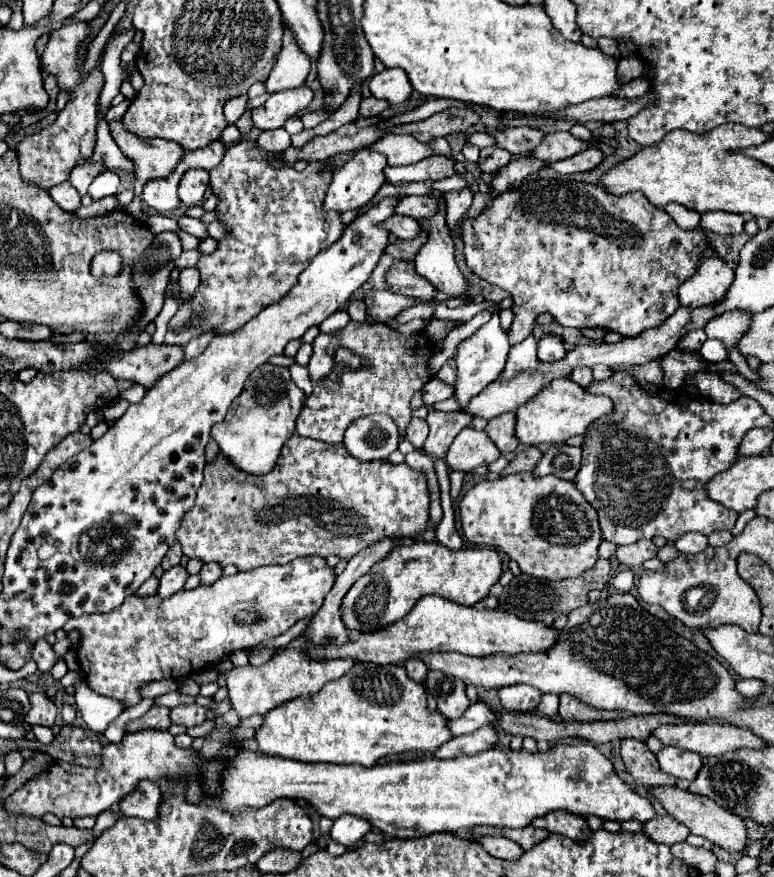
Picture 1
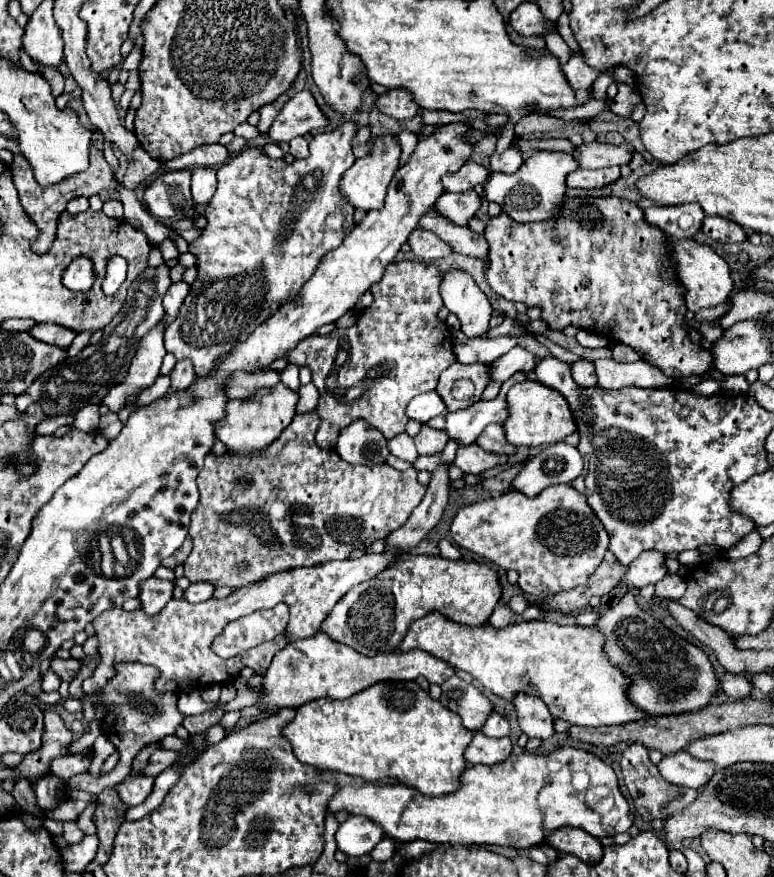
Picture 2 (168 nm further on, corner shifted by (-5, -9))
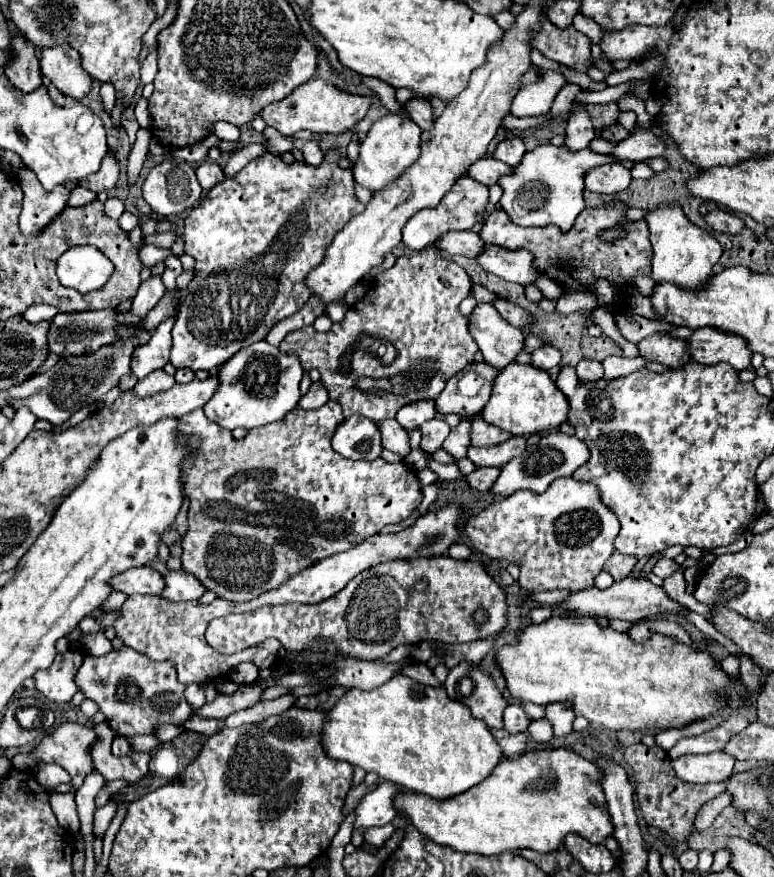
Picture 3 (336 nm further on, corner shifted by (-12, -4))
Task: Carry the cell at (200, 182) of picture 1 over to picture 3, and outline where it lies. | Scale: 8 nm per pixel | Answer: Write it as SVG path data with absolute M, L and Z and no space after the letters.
M203 162L195 172L197 172L197 180L203 190L211 190L215 184L219 184L225 178L223 168L213 162Z

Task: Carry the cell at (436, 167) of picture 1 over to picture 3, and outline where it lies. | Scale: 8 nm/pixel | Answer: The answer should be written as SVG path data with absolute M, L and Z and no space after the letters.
M481 158L481 160L477 160L477 162L469 168L467 176L471 176L473 180L477 180L477 182L481 182L481 184L485 184L485 186L491 186L491 184L495 184L501 176L511 174L511 172L513 172L513 168L507 166L507 164L503 164L501 160Z

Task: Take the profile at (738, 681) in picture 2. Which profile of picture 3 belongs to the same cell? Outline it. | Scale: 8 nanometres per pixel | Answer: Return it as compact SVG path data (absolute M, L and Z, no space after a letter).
M731 654L721 662L721 668L725 670L725 674L729 674L729 678L739 676L739 660L735 656L731 656Z

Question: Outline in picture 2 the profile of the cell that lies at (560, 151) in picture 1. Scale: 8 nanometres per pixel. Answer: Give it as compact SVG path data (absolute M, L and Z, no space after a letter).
M584 143L578 147L572 155L580 161L580 167L584 169L600 169L600 167L612 167L612 165L628 165L632 159L634 147L630 143L622 145L606 145L606 143Z

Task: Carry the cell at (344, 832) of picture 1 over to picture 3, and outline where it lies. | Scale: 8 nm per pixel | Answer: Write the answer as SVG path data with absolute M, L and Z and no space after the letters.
M381 782L375 790L367 792L359 806L355 808L355 822L353 822L353 838L351 842L357 849L365 842L365 832L375 826L389 824L397 810L393 806L393 800L397 796L397 788L393 782Z

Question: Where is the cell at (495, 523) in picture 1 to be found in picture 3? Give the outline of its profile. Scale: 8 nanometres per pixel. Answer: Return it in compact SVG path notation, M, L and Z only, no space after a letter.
M557 478L543 494L535 494L535 492L529 492L529 490L519 490L519 492L515 492L515 494L503 498L503 500L497 500L497 502L493 502L493 504L489 504L489 506L483 508L479 514L471 516L471 518L467 520L467 524L465 524L465 536L467 536L467 540L471 542L471 546L477 548L477 550L479 550L481 554L485 554L487 558L493 558L493 560L507 560L507 562L511 562L511 564L517 564L519 570L521 570L519 584L521 584L521 588L525 588L525 590L529 590L529 592L549 592L549 590L563 590L563 588L567 588L567 590L585 590L585 588L591 588L593 582L595 582L595 576L601 572L605 560L607 560L607 558L613 554L613 550L615 550L615 548L613 548L613 540L615 540L617 532L619 532L619 520L617 520L617 516L601 502L599 490L597 490L593 484L589 484L589 482L577 482L577 480L573 480L573 478Z

